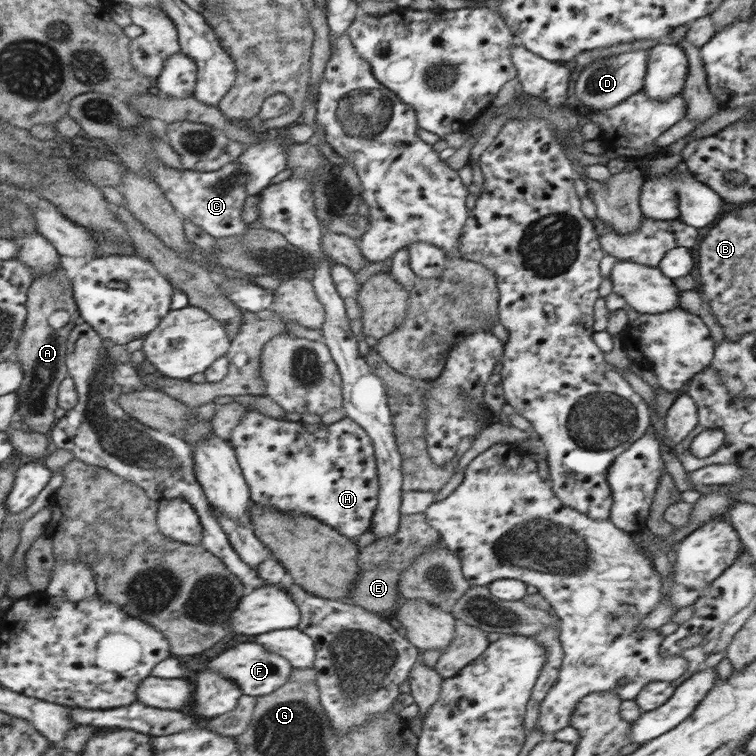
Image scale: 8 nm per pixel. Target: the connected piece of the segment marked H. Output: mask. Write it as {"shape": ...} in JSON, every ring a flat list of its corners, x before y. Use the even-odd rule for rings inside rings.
{"shape":[[248,406,248,416,234,430,230,442,238,451,246,479,253,490,253,500,257,504,274,506,280,513,313,517,351,539,372,529,373,517,380,504,380,469,373,439,354,419,344,416,333,423,306,424,302,420,294,422,274,418]]}

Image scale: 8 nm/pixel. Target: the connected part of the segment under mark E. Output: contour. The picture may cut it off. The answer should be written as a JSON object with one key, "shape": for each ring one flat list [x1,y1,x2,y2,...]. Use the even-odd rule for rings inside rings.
{"shape":[[424,513,401,515,399,528,395,534,380,537,360,550,360,577,349,602,375,613,392,613,404,600,399,587,400,570,412,567,418,556,434,546,446,548,445,541,438,530,427,523]]}

